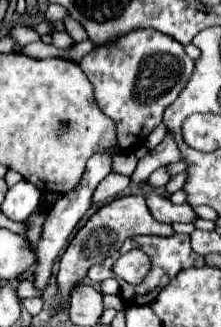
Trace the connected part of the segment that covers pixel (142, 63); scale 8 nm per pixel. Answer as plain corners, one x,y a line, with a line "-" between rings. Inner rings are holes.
155,29
133,31
107,47
95,47
79,63
95,87
99,109
117,123
119,149
125,149
125,153
135,151
137,141
143,141
163,121
165,107
177,99
193,65
195,61
187,57
181,43

